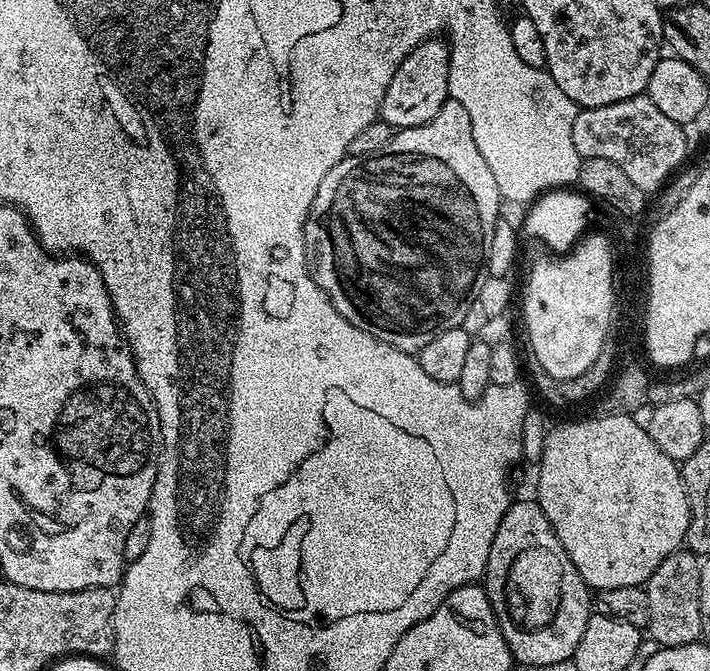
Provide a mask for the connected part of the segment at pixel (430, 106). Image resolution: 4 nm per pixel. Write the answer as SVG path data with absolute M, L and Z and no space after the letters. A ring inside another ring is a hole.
M440 38L423 40L394 70L394 78L390 78L390 86L386 86L386 94L382 98L379 119L394 130L413 128L430 122L442 110L449 100L450 58L452 53L449 45Z

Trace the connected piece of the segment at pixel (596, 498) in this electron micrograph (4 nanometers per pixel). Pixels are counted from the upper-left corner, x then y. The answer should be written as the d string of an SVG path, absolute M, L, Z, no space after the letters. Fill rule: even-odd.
M607 415L592 416L589 420L572 420L569 424L560 424L551 429L546 438L546 450L542 450L536 472L536 493L535 499L540 509L546 514L558 542L562 542L562 550L574 562L578 574L583 578L584 583L592 590L615 590L617 586L644 586L651 575L658 570L658 566L666 561L666 558L676 552L684 544L684 535L690 522L690 506L686 498L684 483L680 477L680 470L677 461L670 459L658 446L654 446L654 438L650 438L647 427L640 424L638 419L631 415Z

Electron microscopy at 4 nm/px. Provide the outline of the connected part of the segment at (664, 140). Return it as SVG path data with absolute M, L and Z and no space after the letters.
M648 95L610 102L610 106L580 108L574 118L574 150L581 160L606 158L619 166L646 194L656 192L672 176L672 171L687 158L690 145L683 134L684 125L666 118Z

